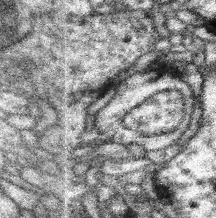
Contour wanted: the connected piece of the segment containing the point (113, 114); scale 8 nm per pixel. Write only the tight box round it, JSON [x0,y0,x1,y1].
[91,69,195,151]

